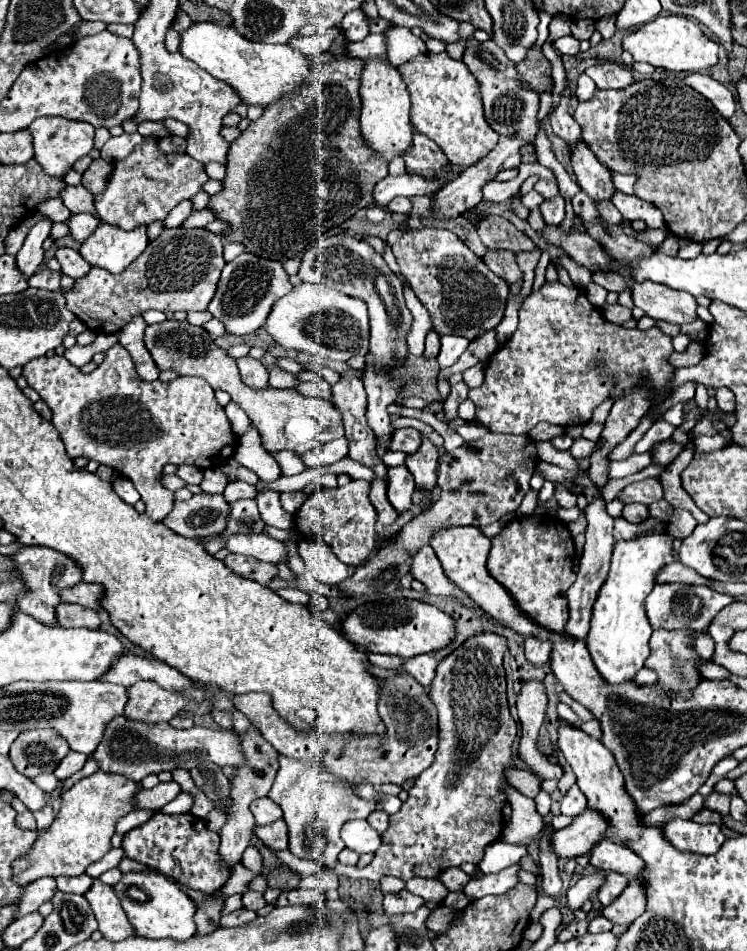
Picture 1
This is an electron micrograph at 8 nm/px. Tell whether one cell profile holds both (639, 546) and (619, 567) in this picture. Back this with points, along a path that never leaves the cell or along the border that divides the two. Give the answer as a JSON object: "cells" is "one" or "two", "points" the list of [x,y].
{"cells":"one","points":[[627,557]]}

